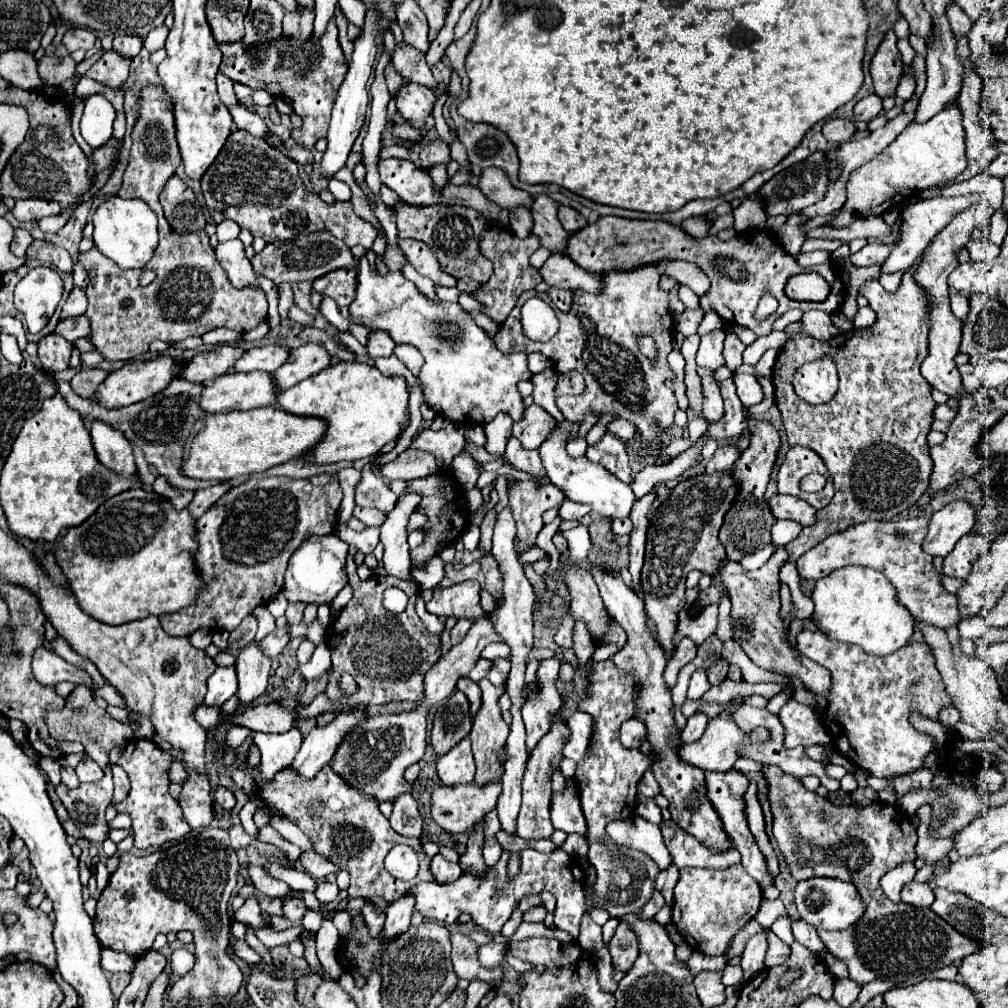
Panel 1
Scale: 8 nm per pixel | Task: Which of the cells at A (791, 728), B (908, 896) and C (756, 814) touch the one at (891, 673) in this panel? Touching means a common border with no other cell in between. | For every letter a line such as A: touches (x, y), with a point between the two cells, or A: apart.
A: touches (827, 729)
B: apart
C: apart

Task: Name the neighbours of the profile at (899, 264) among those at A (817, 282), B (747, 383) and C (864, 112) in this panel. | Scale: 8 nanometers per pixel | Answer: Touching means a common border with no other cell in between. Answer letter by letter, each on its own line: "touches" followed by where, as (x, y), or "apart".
A: apart
B: apart
C: apart

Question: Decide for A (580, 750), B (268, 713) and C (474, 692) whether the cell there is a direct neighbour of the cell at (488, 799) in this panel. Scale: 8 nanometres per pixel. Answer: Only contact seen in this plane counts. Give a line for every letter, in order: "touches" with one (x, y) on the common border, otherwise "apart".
A: apart
B: apart
C: apart

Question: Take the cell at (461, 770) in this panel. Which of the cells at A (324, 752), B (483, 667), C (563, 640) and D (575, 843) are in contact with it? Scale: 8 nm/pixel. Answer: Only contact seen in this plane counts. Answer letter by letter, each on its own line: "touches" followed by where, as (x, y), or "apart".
A: apart
B: apart
C: apart
D: apart

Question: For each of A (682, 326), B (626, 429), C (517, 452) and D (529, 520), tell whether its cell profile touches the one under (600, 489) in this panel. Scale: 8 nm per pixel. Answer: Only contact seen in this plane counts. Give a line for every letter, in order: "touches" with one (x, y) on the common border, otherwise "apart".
A: apart
B: apart
C: touches (542, 464)
D: touches (558, 487)

